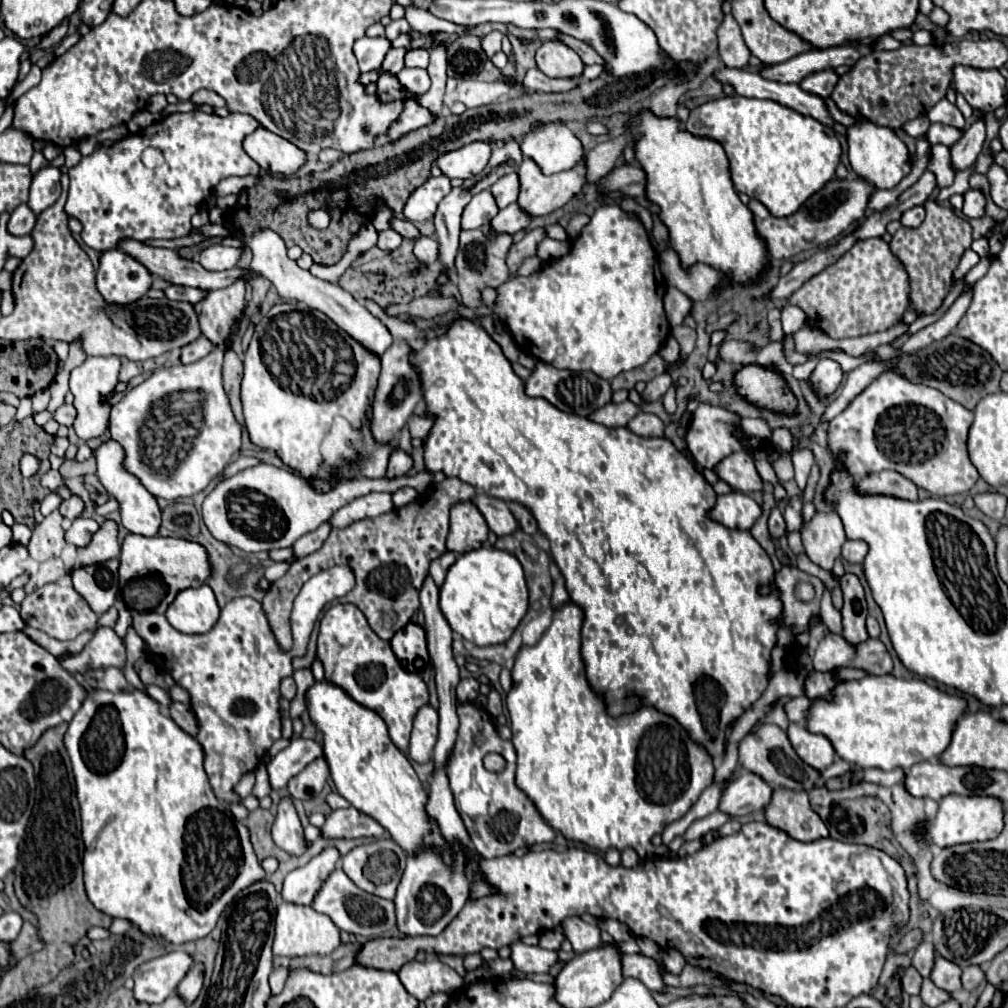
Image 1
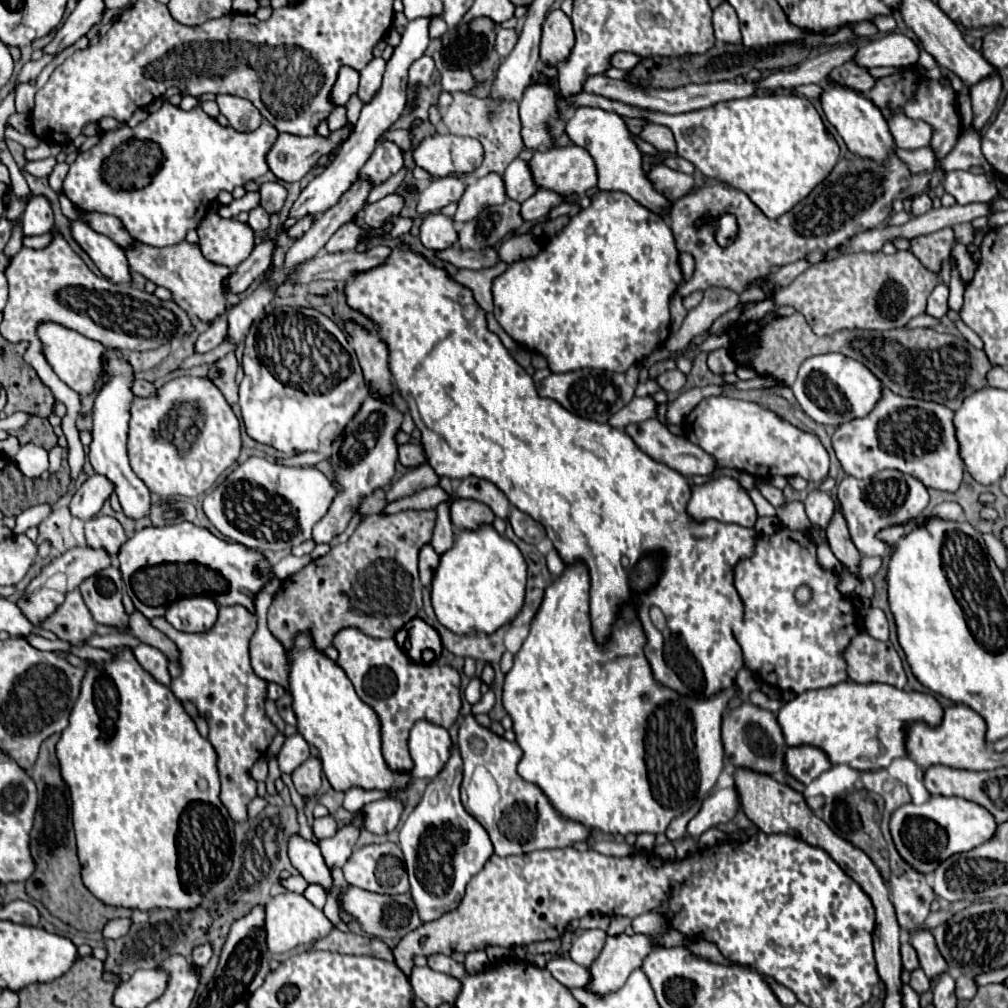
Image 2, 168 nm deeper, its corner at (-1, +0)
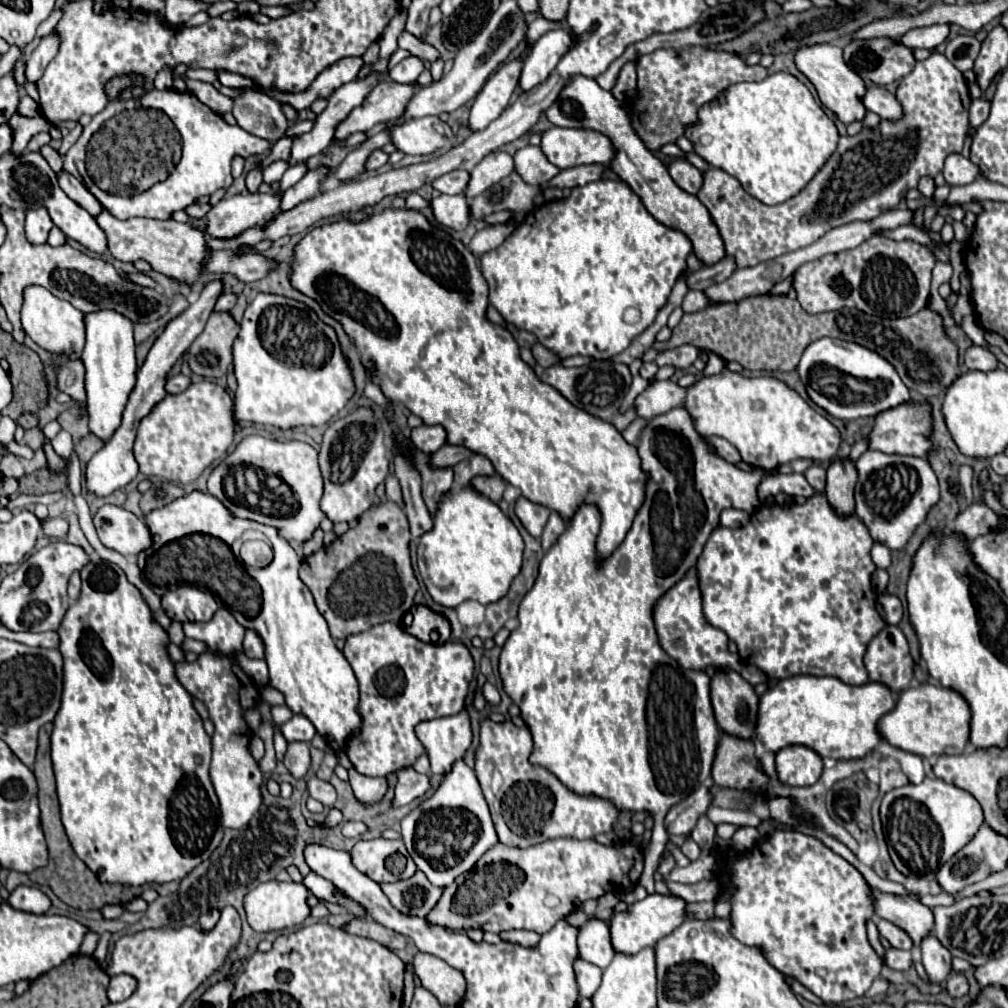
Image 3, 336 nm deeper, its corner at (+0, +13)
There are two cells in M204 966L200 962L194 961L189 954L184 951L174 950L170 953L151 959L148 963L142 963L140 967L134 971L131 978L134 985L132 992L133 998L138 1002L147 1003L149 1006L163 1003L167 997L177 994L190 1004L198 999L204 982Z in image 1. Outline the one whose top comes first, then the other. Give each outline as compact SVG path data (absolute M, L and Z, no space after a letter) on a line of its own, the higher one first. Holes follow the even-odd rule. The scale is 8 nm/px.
M174 950L170 953L142 963L131 978L134 985L133 998L149 1006L163 1003L167 997L176 992L194 959L184 951Z
M194 961L185 977L177 986L177 994L185 999L186 1003L190 1004L198 999L200 991L203 988L204 982L204 966L200 962Z

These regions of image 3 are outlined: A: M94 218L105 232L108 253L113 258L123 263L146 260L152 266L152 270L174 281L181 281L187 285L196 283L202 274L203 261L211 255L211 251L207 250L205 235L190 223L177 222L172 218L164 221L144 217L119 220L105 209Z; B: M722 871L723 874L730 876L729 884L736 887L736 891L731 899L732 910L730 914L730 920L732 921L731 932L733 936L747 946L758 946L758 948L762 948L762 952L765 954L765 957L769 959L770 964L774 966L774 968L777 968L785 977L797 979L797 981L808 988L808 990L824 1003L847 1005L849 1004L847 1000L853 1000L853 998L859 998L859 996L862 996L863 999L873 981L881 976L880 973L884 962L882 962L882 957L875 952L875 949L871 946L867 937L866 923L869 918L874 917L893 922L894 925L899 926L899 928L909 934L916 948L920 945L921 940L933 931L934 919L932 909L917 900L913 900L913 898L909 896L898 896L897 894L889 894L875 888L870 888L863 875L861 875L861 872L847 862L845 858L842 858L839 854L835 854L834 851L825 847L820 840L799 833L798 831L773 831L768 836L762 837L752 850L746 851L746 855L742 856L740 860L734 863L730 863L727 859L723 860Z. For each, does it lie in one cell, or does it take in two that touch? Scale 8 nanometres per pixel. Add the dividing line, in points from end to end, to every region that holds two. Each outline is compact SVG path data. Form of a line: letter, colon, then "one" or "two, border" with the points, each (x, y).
A: one
B: two, border (870, 888), (868, 894), (872, 901), (874, 916)

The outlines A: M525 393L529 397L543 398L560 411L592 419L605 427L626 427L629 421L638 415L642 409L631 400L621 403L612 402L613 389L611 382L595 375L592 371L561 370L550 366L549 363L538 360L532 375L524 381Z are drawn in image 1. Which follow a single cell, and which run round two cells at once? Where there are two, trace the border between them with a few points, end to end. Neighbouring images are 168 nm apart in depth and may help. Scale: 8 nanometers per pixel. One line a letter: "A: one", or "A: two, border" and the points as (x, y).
A: two, border (612, 402), (593, 411), (587, 417)

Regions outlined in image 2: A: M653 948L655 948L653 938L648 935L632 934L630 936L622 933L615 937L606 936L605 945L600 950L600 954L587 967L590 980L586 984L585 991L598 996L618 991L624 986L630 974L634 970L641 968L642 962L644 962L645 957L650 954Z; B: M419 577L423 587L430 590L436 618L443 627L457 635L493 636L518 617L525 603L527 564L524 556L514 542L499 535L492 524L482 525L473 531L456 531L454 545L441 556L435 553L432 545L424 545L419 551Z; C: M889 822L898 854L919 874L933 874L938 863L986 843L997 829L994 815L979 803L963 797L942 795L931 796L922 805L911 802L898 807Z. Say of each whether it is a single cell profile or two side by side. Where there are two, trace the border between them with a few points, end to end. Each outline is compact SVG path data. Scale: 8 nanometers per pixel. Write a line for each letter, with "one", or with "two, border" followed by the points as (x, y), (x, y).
A: one
B: two, border (440, 556), (438, 564), (434, 569), (433, 578), (430, 581), (430, 590)
C: one

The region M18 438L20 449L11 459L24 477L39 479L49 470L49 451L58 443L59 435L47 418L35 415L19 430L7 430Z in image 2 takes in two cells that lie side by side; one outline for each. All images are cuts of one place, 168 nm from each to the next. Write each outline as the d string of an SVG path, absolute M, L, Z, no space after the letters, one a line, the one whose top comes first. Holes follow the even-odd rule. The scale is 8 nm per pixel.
M39 415L31 417L30 421L21 429L7 430L7 432L10 436L16 436L21 446L32 443L39 445L39 447L46 449L46 451L53 449L58 443L59 438L56 429L53 429L48 419L39 417Z
M27 443L20 446L18 454L11 461L16 463L24 477L30 480L39 479L44 471L49 470L49 451L39 445Z

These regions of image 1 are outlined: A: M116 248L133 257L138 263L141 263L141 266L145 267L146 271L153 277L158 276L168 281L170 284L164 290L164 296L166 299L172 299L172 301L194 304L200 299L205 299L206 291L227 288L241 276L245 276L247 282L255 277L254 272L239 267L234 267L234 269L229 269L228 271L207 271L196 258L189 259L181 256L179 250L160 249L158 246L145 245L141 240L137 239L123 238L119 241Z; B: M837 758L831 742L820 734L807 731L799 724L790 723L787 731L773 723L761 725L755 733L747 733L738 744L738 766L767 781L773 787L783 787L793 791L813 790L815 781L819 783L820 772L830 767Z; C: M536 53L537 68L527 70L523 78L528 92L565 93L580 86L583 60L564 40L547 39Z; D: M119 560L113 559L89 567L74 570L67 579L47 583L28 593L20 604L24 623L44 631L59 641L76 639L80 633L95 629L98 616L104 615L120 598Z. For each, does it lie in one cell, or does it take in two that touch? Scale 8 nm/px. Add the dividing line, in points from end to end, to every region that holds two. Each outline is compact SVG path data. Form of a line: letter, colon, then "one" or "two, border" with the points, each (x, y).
A: two, border (170, 284), (183, 284), (202, 288), (205, 291)
B: two, border (786, 732), (788, 741), (800, 760), (819, 772)
C: two, border (537, 68), (551, 77), (581, 76)
D: two, border (67, 578), (70, 580), (74, 590), (97, 616)

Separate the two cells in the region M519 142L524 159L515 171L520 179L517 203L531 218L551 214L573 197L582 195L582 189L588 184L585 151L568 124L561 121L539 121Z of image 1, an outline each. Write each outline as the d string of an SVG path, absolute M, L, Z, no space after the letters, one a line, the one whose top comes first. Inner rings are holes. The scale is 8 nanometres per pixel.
M539 121L519 142L522 156L533 159L545 175L575 167L585 153L577 136L561 121Z
M524 156L518 170L515 172L520 179L520 192L517 203L521 208L524 208L525 212L528 212L528 215L531 215L531 218L540 217L541 215L546 216L548 213L551 214L551 212L565 206L573 197L581 196L582 189L588 184L585 156L579 160L575 167L560 173L552 173L552 175L545 175L533 159Z

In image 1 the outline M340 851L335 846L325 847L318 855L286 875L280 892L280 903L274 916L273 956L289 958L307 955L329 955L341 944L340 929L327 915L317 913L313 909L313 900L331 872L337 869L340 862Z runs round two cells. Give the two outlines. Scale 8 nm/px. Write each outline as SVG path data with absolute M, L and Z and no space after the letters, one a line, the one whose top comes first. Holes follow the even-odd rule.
M335 846L325 847L318 855L286 875L280 898L296 905L312 906L313 900L331 872L337 869L340 862L340 851Z
M281 899L274 916L273 956L329 955L341 944L339 934L340 929L327 915L317 913L312 906L296 905Z

